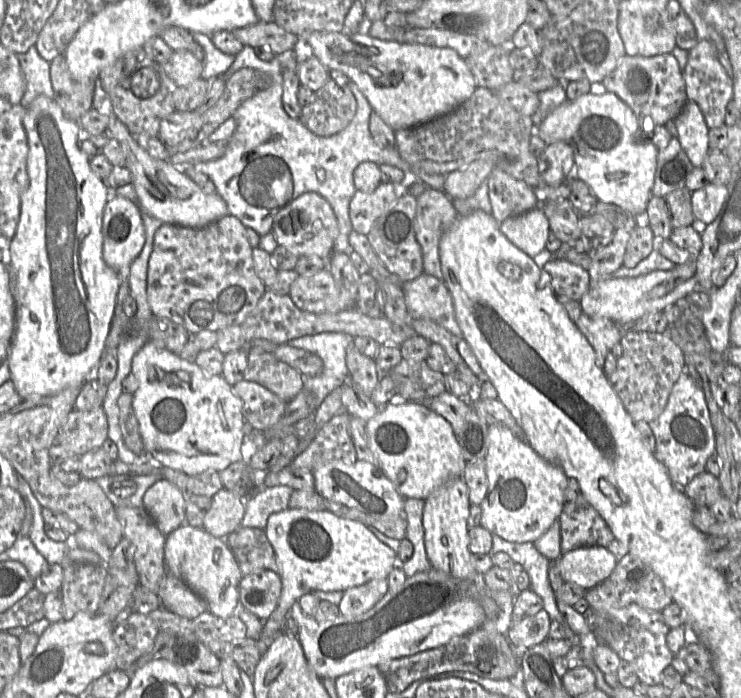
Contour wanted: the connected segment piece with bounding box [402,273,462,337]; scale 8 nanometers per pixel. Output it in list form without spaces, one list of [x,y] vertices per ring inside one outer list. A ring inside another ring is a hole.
[[[423,273],[416,279],[403,283],[402,287],[412,319],[432,320],[453,335],[462,337],[452,295],[443,280]]]

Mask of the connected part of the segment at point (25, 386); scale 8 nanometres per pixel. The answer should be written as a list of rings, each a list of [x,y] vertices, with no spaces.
[[[38,96],[26,108],[23,126],[28,143],[27,174],[29,184],[21,196],[20,217],[15,235],[6,245],[6,264],[10,270],[10,291],[15,300],[15,331],[7,362],[10,379],[22,400],[27,400],[54,395],[67,387],[82,387],[86,381],[90,380],[90,374],[97,369],[105,353],[106,339],[111,328],[120,285],[120,275],[105,263],[102,256],[102,220],[108,200],[108,187],[92,171],[86,154],[79,147],[79,142],[82,139],[79,123],[66,117],[54,98]]]

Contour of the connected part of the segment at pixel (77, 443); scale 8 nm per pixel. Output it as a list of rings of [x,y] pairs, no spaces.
[[[101,407],[90,411],[72,410],[68,422],[59,429],[49,450],[51,460],[59,457],[82,456],[101,447],[108,439],[108,423]]]

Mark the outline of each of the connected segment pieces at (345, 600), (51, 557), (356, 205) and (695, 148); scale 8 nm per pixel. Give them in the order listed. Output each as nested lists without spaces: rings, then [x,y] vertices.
[[[387,578],[374,579],[344,591],[338,604],[340,614],[355,617],[372,609],[388,592]]]
[[[18,473],[17,478],[19,486],[25,493],[32,510],[32,525],[28,534],[30,540],[48,564],[61,564],[64,566],[67,562],[69,549],[67,541],[57,542],[47,537],[44,532],[45,522],[41,515],[41,509],[43,507],[33,495],[26,480]]]
[[[406,181],[401,183],[381,182],[370,193],[357,190],[349,205],[353,230],[367,236],[375,221],[406,193],[409,193],[409,184]]]
[[[688,101],[682,112],[674,119],[678,139],[694,167],[703,167],[710,151],[709,127],[696,102]]]

